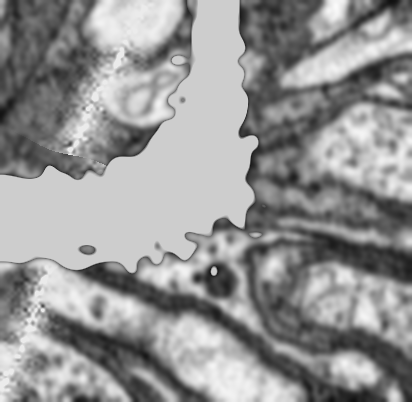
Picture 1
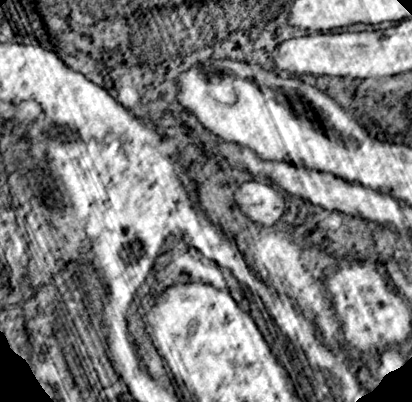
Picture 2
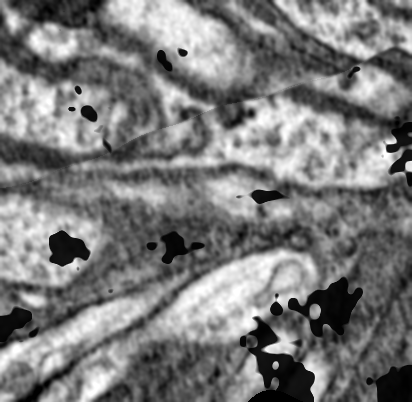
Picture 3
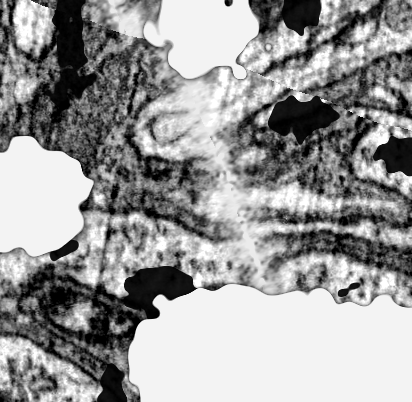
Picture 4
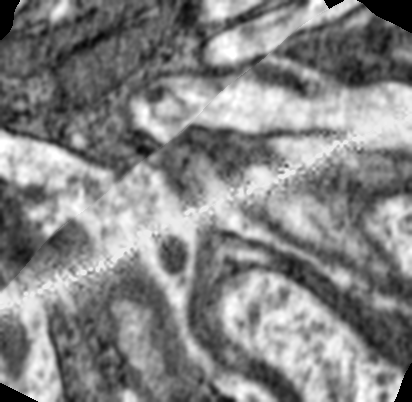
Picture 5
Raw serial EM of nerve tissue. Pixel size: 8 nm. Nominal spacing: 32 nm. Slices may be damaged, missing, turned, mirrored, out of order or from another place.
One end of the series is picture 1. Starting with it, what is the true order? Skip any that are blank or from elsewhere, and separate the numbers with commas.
1, 3, 4, 5, 2

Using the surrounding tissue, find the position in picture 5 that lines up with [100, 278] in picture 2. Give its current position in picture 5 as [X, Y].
[150, 294]

